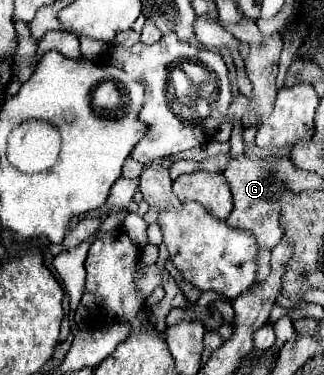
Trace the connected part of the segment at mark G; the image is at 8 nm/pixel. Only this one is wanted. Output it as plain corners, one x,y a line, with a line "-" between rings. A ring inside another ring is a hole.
237,157
229,161
223,173
233,193
233,211
227,217
227,225
231,225
233,229
251,231
259,247
273,249
283,237
283,231
279,227
279,197
285,189
285,183
277,179
273,167
265,159

